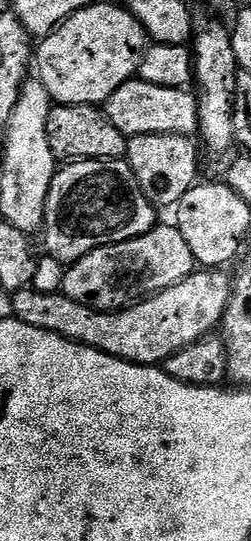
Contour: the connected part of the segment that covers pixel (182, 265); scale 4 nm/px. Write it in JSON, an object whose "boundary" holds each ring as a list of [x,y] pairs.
{"boundary":[[[155,225],[147,234],[133,238],[131,242],[122,242],[115,247],[105,246],[93,250],[79,262],[73,263],[62,278],[61,293],[75,306],[94,309],[97,313],[117,313],[125,309],[132,301],[134,288],[130,285],[131,274],[151,274],[159,291],[179,286],[186,278],[196,272],[196,263],[192,248],[180,236],[177,225]]]}

